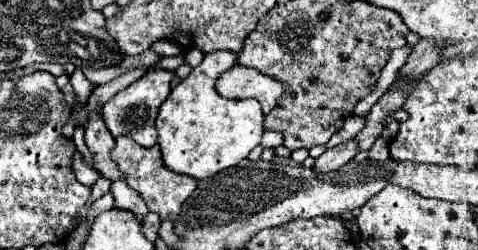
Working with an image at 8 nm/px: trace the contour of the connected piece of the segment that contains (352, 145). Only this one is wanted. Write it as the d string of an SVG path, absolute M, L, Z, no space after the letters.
M353 139L353 141L345 141L337 147L329 147L321 157L317 157L315 161L315 169L321 171L321 173L327 173L327 171L335 171L339 167L343 167L347 161L351 161L359 151L359 141Z

